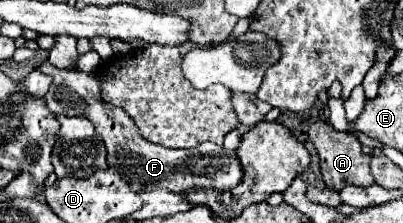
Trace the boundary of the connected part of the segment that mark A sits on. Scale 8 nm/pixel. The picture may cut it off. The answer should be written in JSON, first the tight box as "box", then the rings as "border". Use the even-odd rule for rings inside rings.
{"box":[307,121,373,191],"border":[[[317,121],[309,127],[307,131],[309,141],[315,145],[319,159],[321,159],[321,177],[327,187],[333,187],[335,191],[341,191],[345,185],[359,185],[359,187],[369,187],[373,185],[373,173],[371,173],[371,155],[365,155],[361,151],[361,143],[357,135],[351,133],[341,133],[333,129],[333,125],[325,121]]]}

